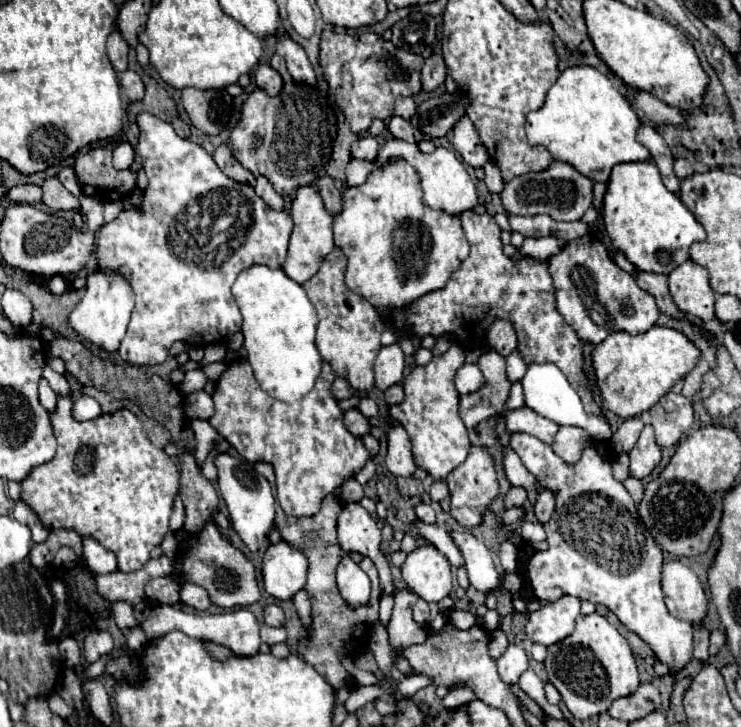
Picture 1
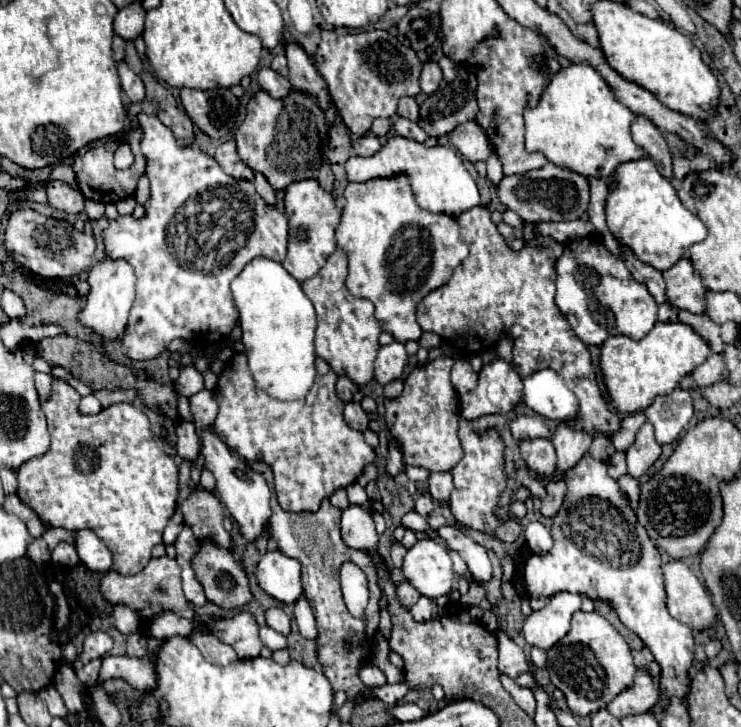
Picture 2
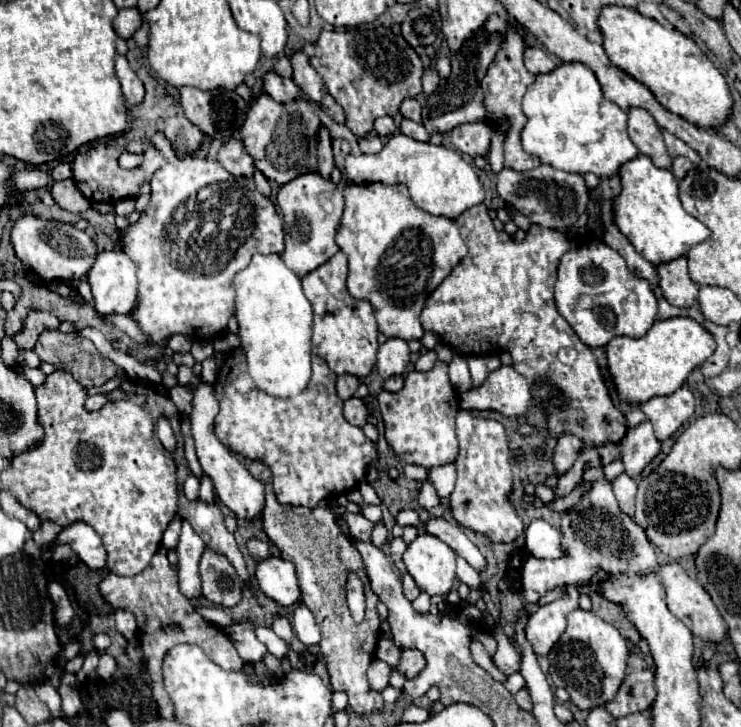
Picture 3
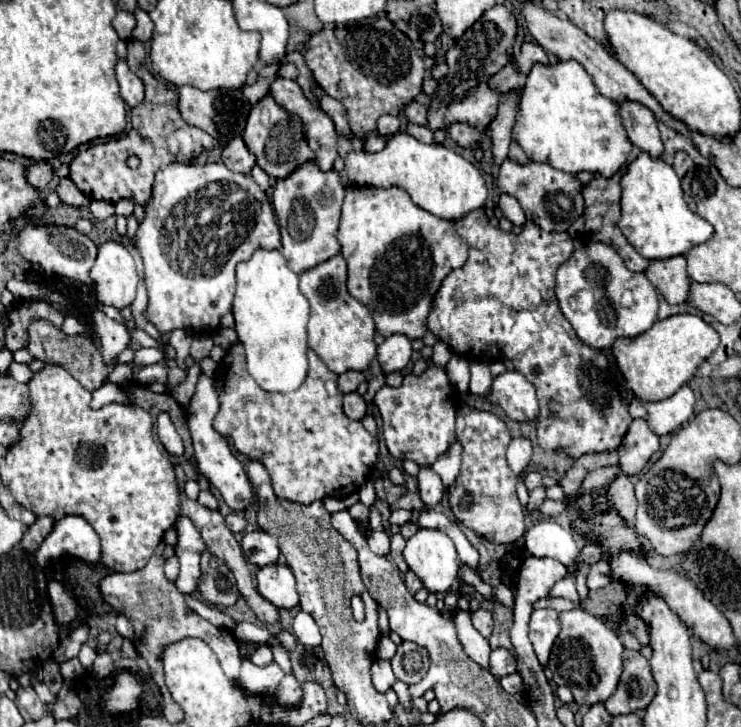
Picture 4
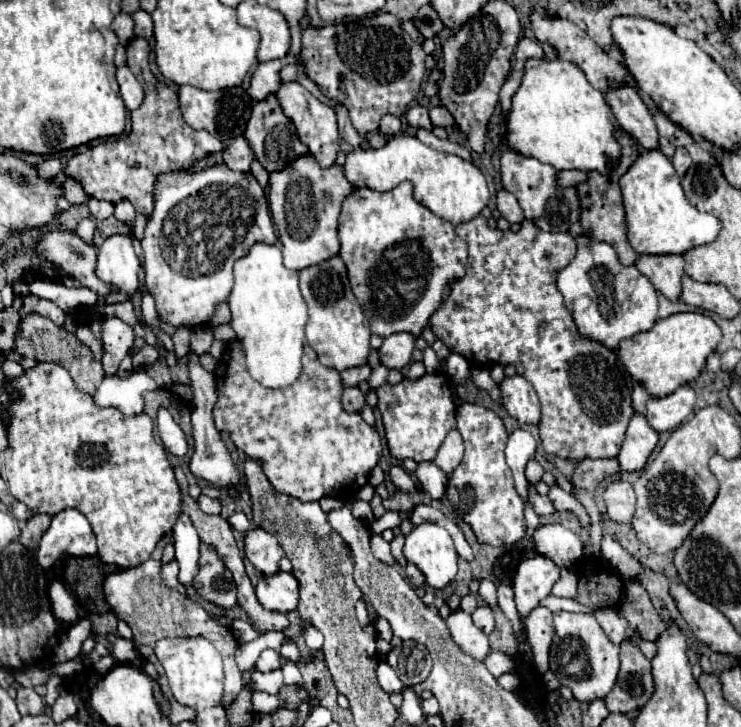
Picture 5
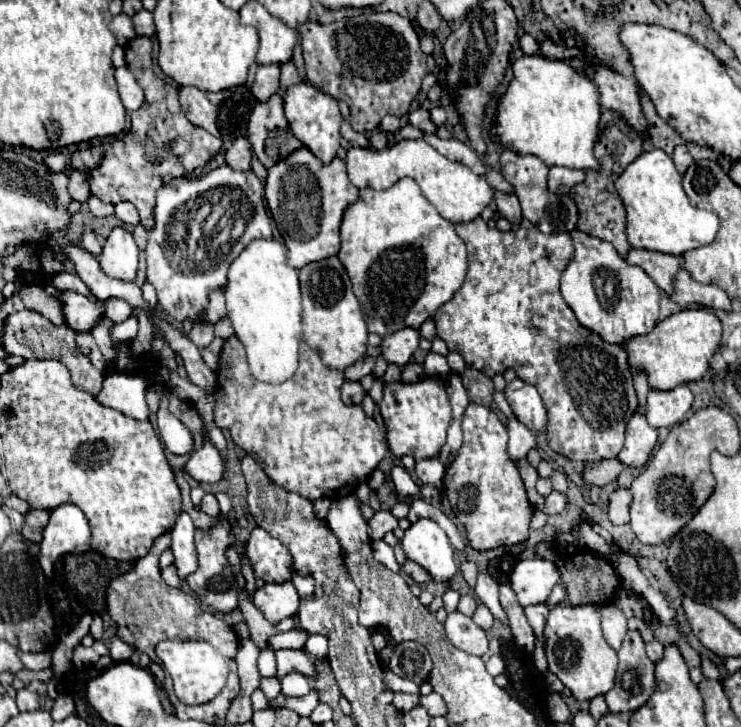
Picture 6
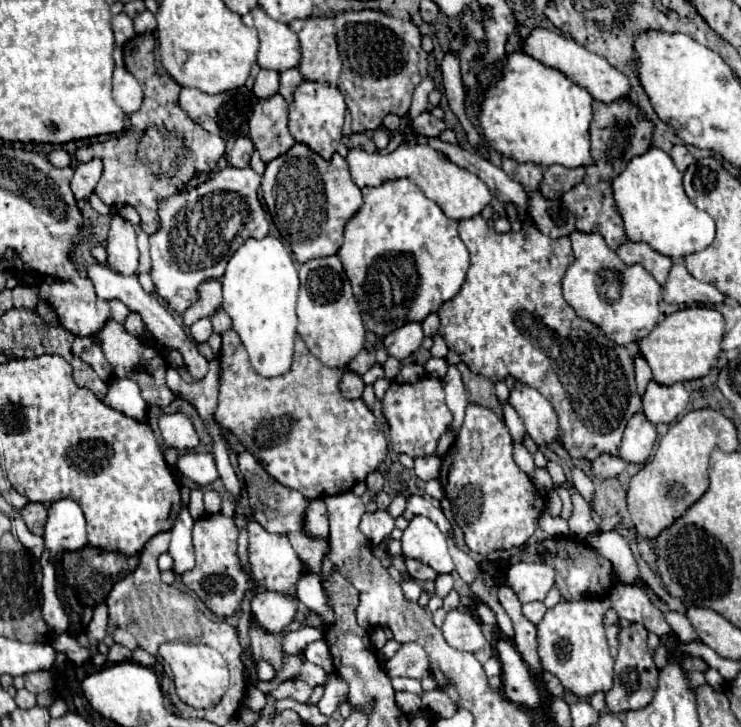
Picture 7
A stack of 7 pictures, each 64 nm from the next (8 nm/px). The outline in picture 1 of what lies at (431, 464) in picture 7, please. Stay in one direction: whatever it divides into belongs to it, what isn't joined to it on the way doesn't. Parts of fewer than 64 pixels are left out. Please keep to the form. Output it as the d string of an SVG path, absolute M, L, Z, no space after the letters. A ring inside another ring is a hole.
M418 502L416 504L416 516L420 518L420 520L424 520L424 522L428 522L428 524L434 524L434 520L436 520L436 514L434 514L434 508L428 504L428 502Z

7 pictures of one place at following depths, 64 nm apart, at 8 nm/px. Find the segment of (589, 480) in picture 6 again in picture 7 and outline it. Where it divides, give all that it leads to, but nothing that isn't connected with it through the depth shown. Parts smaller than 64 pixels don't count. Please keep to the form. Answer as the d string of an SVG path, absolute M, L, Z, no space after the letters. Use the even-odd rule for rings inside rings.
M600 454L594 460L594 474L600 478L614 478L618 476L624 468L626 468L626 460L622 460L620 456L612 456L612 454Z

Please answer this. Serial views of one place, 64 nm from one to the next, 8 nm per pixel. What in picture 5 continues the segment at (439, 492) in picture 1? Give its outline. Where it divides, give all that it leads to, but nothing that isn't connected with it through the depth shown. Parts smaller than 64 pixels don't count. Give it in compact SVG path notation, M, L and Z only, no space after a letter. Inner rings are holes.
M454 428L448 432L444 444L440 446L438 450L438 456L436 456L436 464L450 476L452 474L452 468L456 468L456 464L460 464L460 456L464 454L464 446L462 446L462 436L460 432Z

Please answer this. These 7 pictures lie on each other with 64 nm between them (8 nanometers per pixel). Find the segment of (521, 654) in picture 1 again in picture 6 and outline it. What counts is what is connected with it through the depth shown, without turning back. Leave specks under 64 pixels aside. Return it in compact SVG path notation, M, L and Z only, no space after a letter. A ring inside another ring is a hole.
M490 656L490 660L486 662L486 670L488 670L492 676L504 674L504 672L506 672L506 660L504 660L502 656Z

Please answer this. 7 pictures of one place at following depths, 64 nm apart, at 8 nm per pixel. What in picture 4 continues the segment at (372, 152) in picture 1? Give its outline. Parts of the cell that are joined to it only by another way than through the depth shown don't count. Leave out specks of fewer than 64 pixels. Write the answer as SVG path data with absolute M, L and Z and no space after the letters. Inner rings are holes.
M376 132L368 134L366 140L364 140L364 150L368 150L368 152L378 152L384 146L386 146L386 138L380 136L380 134L376 134Z

